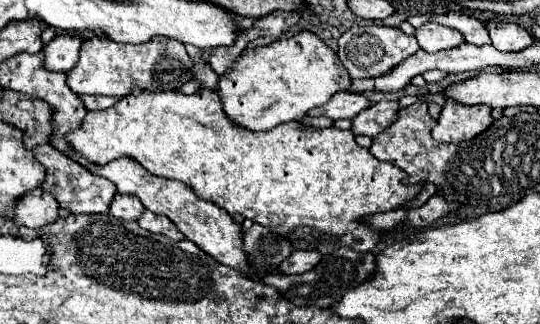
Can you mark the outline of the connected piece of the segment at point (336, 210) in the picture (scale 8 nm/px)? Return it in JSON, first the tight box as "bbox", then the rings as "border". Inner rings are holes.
{"bbox":[67,90,423,254],"border":[[[133,90],[133,94],[121,98],[107,110],[87,112],[81,128],[67,134],[67,142],[95,164],[131,156],[151,174],[179,180],[229,214],[241,214],[255,224],[267,226],[275,234],[287,238],[293,250],[315,250],[319,254],[327,254],[341,246],[349,246],[357,252],[373,250],[385,234],[367,226],[365,218],[377,212],[397,210],[405,206],[405,202],[417,198],[423,190],[423,184],[411,186],[403,170],[389,162],[379,162],[367,148],[357,146],[351,130],[317,130],[299,122],[283,122],[265,132],[251,132],[229,122],[223,114],[219,96],[211,90],[197,90],[191,96],[179,92],[151,94]]]}

